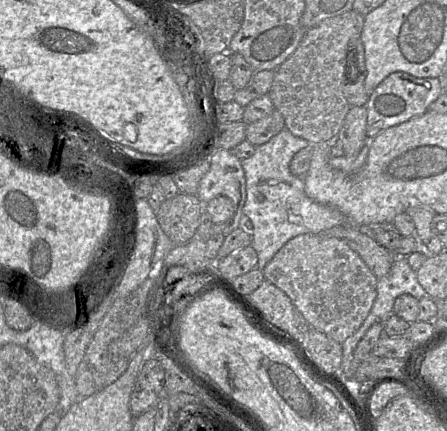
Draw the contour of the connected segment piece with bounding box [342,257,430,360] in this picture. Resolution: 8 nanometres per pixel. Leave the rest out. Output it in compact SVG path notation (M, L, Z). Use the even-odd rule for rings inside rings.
M396 257L389 273L377 279L377 296L368 316L359 329L342 343L343 359L351 358L359 341L374 323L384 323L393 314L394 301L402 294L412 295L417 300L430 297L418 282L407 257Z

